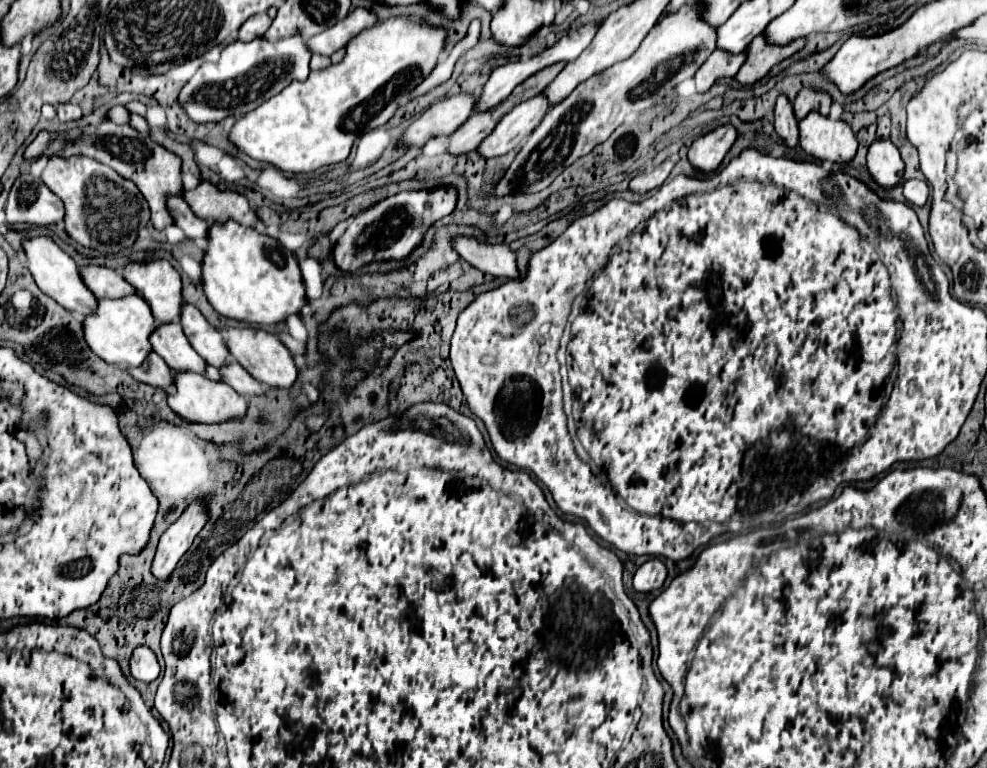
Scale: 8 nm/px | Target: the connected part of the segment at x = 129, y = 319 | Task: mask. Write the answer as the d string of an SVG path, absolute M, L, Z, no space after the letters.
M126 295L122 299L98 299L96 311L86 315L82 323L86 345L106 363L124 367L140 367L146 361L146 355L152 351L148 335L154 331L154 327L156 321L150 307L138 295Z

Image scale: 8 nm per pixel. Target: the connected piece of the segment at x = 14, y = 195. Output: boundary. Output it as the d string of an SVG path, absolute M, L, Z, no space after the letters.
M26 173L16 179L6 201L8 223L50 225L60 223L62 217L62 201L54 193L50 193L50 189L42 183L40 177Z

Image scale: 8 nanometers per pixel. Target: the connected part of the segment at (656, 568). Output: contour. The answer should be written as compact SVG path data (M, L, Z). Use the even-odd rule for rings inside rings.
M648 559L644 565L638 567L634 575L634 589L640 593L648 593L660 589L666 581L666 565L660 559Z

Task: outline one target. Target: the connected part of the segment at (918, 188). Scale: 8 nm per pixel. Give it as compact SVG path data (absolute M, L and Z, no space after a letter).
M908 179L904 183L904 197L912 203L922 207L928 201L928 185L920 179Z

